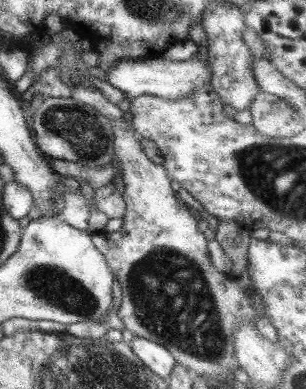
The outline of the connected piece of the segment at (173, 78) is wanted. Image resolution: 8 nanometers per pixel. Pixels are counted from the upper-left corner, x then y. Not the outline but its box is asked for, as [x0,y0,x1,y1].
[105,24,211,100]

